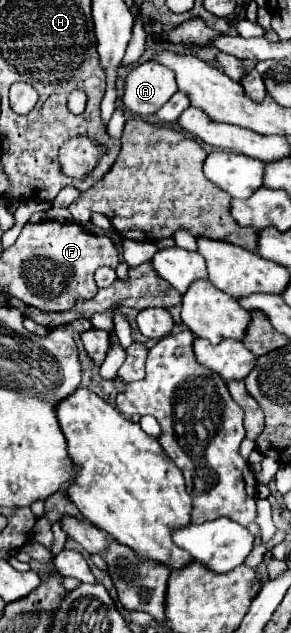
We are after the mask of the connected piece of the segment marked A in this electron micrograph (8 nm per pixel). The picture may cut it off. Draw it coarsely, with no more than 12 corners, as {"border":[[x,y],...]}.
{"border":[[143,62],[125,80],[123,106],[155,114],[177,92],[175,72]]}

